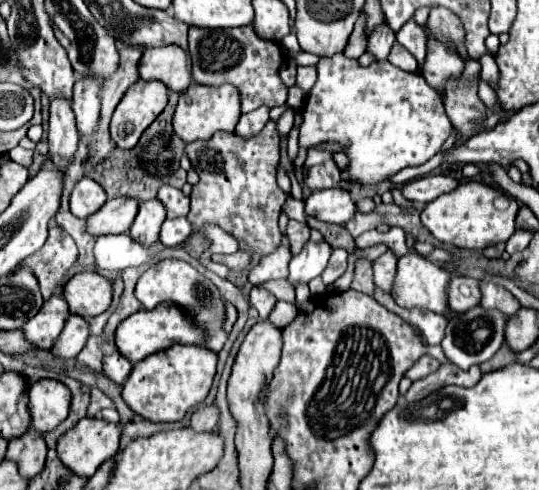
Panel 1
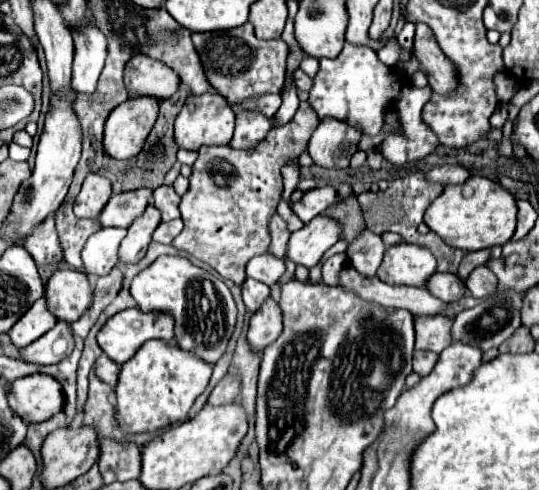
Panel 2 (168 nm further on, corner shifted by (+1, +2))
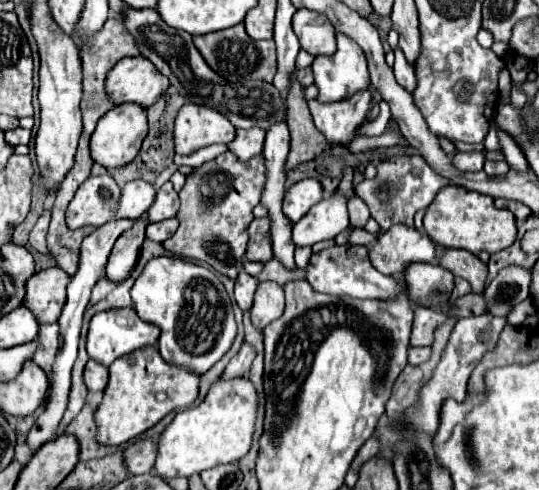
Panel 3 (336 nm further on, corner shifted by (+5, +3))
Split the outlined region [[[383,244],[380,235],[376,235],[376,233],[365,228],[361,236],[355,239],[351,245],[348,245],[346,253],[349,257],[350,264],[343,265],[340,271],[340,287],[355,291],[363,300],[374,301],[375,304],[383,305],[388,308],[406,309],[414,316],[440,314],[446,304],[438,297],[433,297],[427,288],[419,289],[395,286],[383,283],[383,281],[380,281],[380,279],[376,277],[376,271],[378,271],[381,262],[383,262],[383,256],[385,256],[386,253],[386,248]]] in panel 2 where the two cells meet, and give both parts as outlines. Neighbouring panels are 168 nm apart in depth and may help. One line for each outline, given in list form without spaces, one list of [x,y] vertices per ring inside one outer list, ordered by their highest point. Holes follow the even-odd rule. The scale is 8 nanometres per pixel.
[[[367,228],[363,230],[358,239],[355,239],[346,250],[347,256],[356,271],[366,279],[376,276],[383,256],[385,256],[386,248],[383,245],[380,235],[376,235]]]
[[[350,264],[340,271],[340,287],[355,291],[363,300],[388,308],[406,309],[414,316],[440,314],[446,304],[426,289],[383,283],[376,276],[366,279]]]

